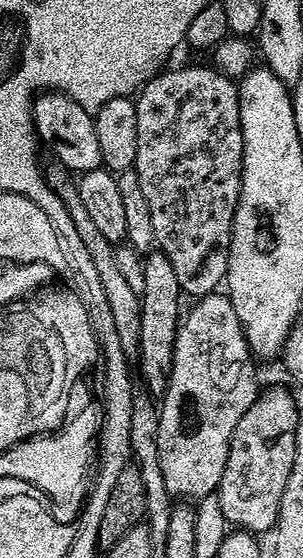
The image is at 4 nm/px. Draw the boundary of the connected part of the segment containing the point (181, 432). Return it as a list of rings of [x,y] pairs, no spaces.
[[[219,291],[200,296],[197,305],[180,322],[175,335],[174,357],[166,393],[159,403],[157,451],[166,489],[173,497],[203,497],[214,494],[228,460],[233,430],[259,395],[256,362],[233,310],[230,296]]]

